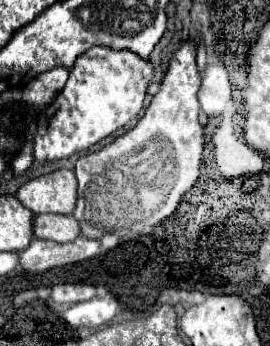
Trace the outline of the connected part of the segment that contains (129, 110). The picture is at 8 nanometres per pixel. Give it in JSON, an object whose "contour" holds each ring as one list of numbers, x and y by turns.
{"contour":[[93,47,83,53,69,73,69,79,57,99,39,115,35,135,35,159,55,161,77,151,89,149,119,127,125,127,143,109,147,85,153,75,149,59,141,61,131,53,117,53,105,47]]}

